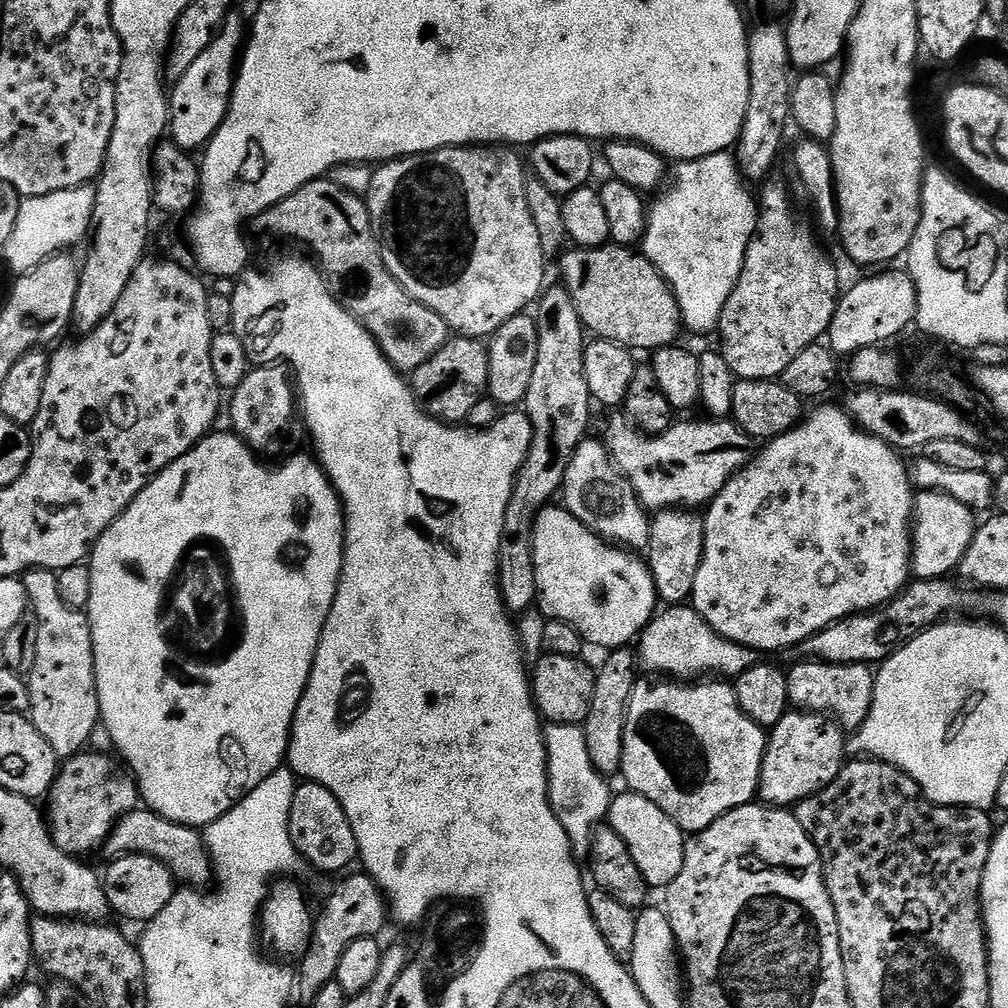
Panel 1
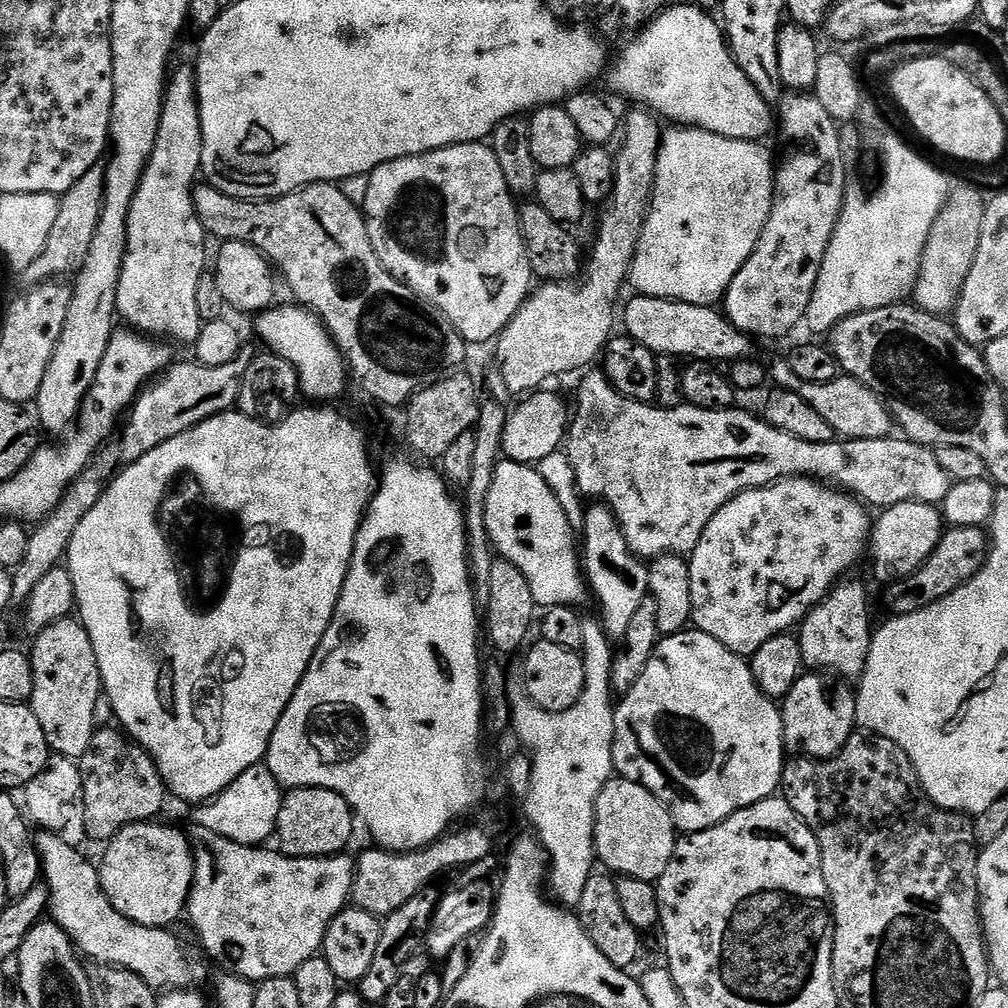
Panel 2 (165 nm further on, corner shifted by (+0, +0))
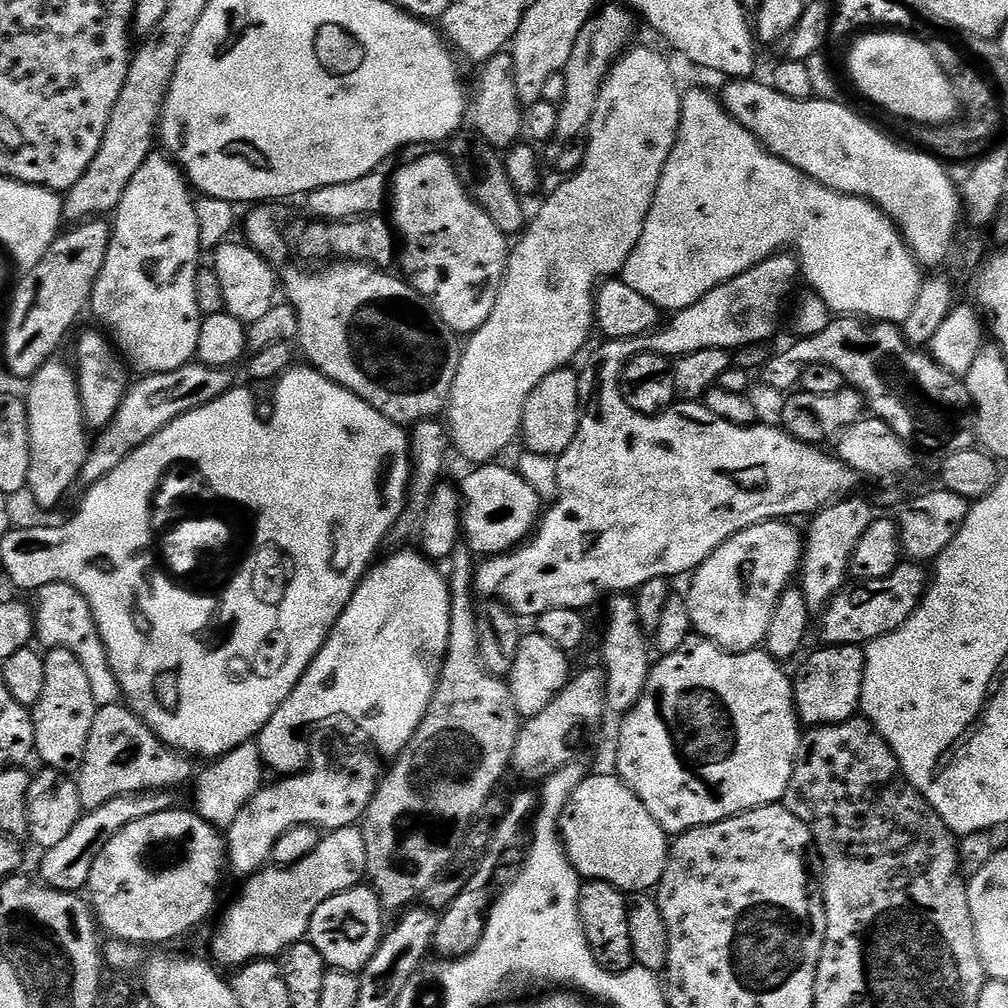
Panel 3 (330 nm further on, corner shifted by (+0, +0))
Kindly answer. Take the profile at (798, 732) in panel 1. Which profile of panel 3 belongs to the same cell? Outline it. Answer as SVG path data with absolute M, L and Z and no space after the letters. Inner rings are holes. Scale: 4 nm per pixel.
M837 644L819 650L821 652L814 653L794 676L796 714L804 726L841 724L860 712L865 649L855 644Z

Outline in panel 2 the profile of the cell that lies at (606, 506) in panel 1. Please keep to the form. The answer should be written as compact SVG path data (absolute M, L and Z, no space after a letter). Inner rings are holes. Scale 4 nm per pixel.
M596 502L585 511L582 533L582 571L587 587L600 603L598 623L608 639L620 641L630 627L638 606L648 595L648 564L629 548L616 515L603 502ZM593 507L593 508L592 508Z

